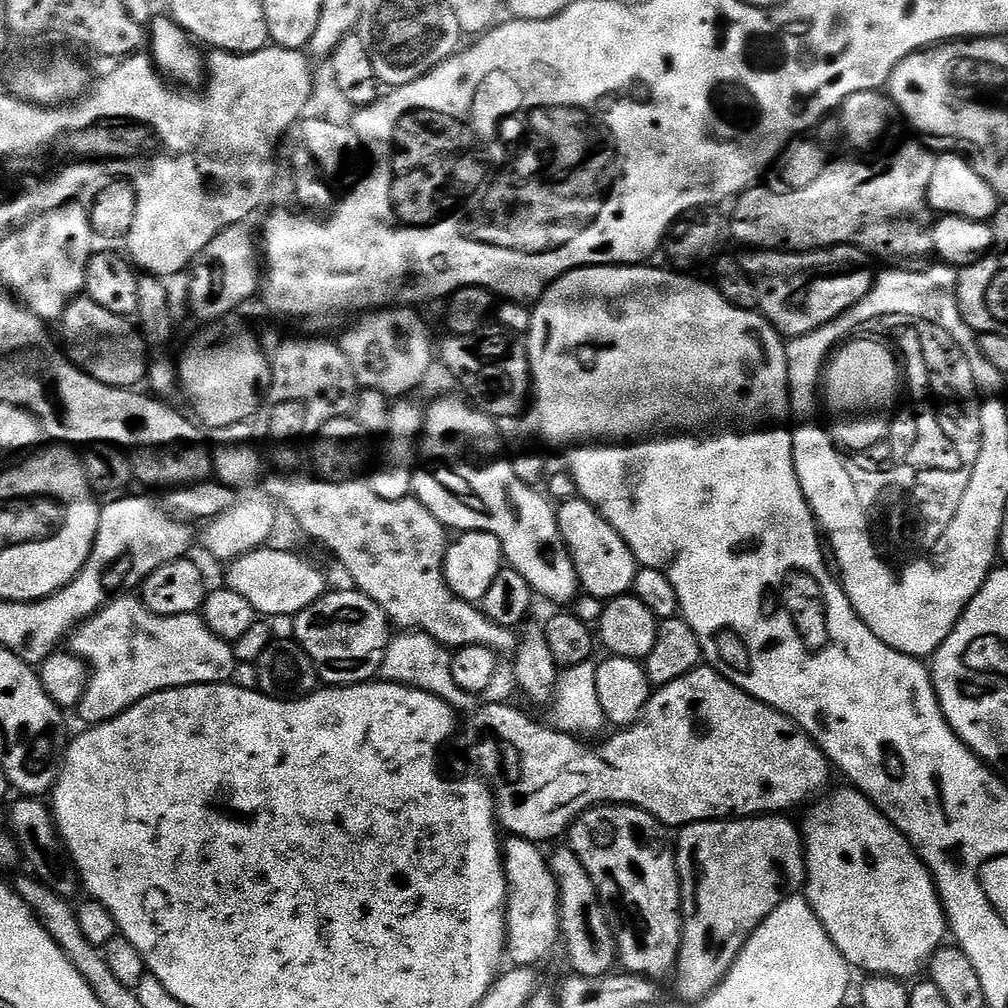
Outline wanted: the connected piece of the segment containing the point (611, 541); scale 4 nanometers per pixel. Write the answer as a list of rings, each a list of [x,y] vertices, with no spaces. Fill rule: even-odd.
[[[579,498],[565,500],[556,508],[556,521],[564,547],[576,567],[580,587],[587,595],[607,602],[615,596],[627,596],[632,592],[632,583],[638,571],[634,554],[614,526],[600,517],[591,504]]]

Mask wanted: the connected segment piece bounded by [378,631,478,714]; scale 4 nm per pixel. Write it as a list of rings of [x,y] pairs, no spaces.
[[[401,631],[389,639],[378,676],[381,681],[389,684],[404,684],[408,688],[429,692],[445,700],[451,708],[468,714],[477,707],[477,697],[473,693],[462,690],[458,682],[454,682],[452,657],[453,653],[449,649],[423,632]]]

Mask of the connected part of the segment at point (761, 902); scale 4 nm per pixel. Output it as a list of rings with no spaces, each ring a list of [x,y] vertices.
[[[769,814],[766,816],[749,816],[747,818],[733,818],[730,820],[703,820],[701,824],[685,824],[679,829],[680,836],[674,840],[674,859],[676,861],[676,877],[680,880],[680,953],[676,955],[676,988],[684,1000],[699,1002],[705,996],[710,995],[724,980],[724,975],[732,969],[732,963],[738,958],[738,954],[744,948],[744,943],[752,936],[752,932],[766,919],[775,908],[789,895],[788,879],[792,871],[802,864],[802,832],[788,821],[784,814]]]

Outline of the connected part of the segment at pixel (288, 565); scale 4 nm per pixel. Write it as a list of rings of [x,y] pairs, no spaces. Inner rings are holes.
[[[263,546],[231,561],[227,565],[226,587],[234,590],[234,594],[242,594],[242,598],[246,598],[246,602],[250,602],[250,606],[254,606],[254,610],[261,617],[294,618],[325,596],[324,576],[310,561],[303,560],[292,552],[270,547]]]

